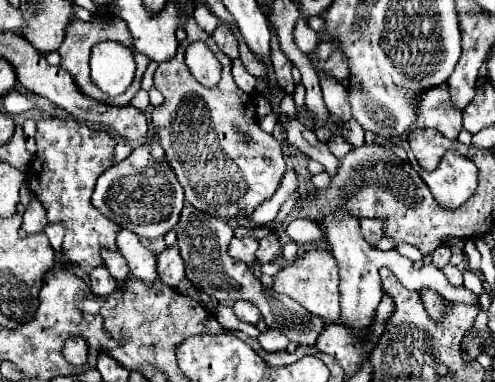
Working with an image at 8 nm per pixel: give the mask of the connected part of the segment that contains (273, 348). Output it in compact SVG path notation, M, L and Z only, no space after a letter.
M269 330L269 332L263 332L259 336L259 344L269 350L269 352L277 352L277 350L285 350L287 344L289 344L289 338L283 334L283 332L277 332L277 330Z

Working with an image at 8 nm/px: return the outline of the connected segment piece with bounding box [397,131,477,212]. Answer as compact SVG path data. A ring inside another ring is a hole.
M406 131L398 137L401 146L408 154L409 162L413 169L419 172L423 182L429 186L435 202L443 210L457 210L469 196L473 196L477 188L477 166L465 158L457 150L447 150L439 162L439 166L433 172L425 172L412 153L407 136L410 131Z

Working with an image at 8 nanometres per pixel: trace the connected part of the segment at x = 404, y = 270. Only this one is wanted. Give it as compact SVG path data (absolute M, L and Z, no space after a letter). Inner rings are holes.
M335 208L331 214L327 214L321 220L321 228L325 232L327 244L331 246L331 254L337 260L339 266L339 278L341 278L341 320L345 320L345 324L349 324L355 332L365 334L367 326L373 320L373 312L377 308L377 304L383 296L383 289L379 289L379 268L387 267L393 271L398 277L399 282L410 291L417 291L419 288L431 288L435 292L439 292L443 298L451 300L451 302L465 302L465 304L477 304L479 306L479 296L475 292L471 292L465 286L453 286L445 274L435 268L433 264L423 264L416 269L413 262L405 256L401 256L397 250L375 250L371 244L365 242L363 234L361 234L361 220L341 208Z

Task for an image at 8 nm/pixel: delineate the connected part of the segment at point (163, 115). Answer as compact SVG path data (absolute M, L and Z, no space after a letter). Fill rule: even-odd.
M193 4L187 6L187 38L179 44L175 58L159 64L155 70L155 88L165 96L165 102L153 108L151 120L165 150L165 160L173 166L177 180L185 188L185 200L203 212L233 222L249 218L259 204L277 192L285 162L281 142L257 126L253 98L235 86L231 60L191 18L193 8ZM195 40L205 42L223 64L223 74L215 88L201 86L185 66L185 48Z

